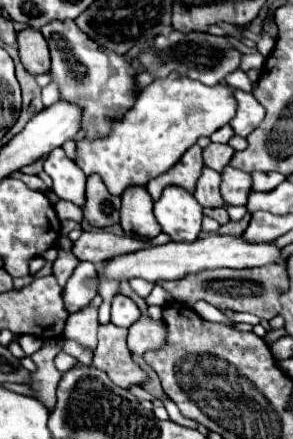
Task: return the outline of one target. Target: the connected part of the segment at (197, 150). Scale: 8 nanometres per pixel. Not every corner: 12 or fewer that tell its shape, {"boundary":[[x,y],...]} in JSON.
{"boundary":[[193,145],[163,175],[147,183],[153,201],[163,187],[179,185],[193,193],[203,169],[201,147]]}

